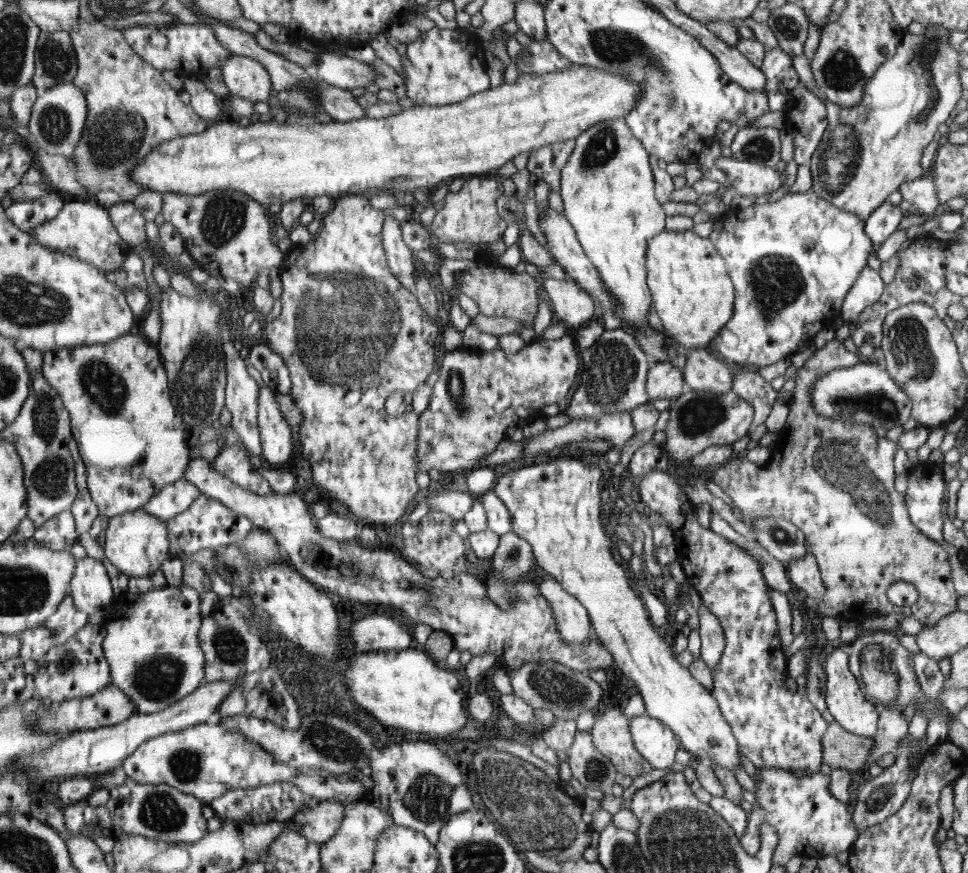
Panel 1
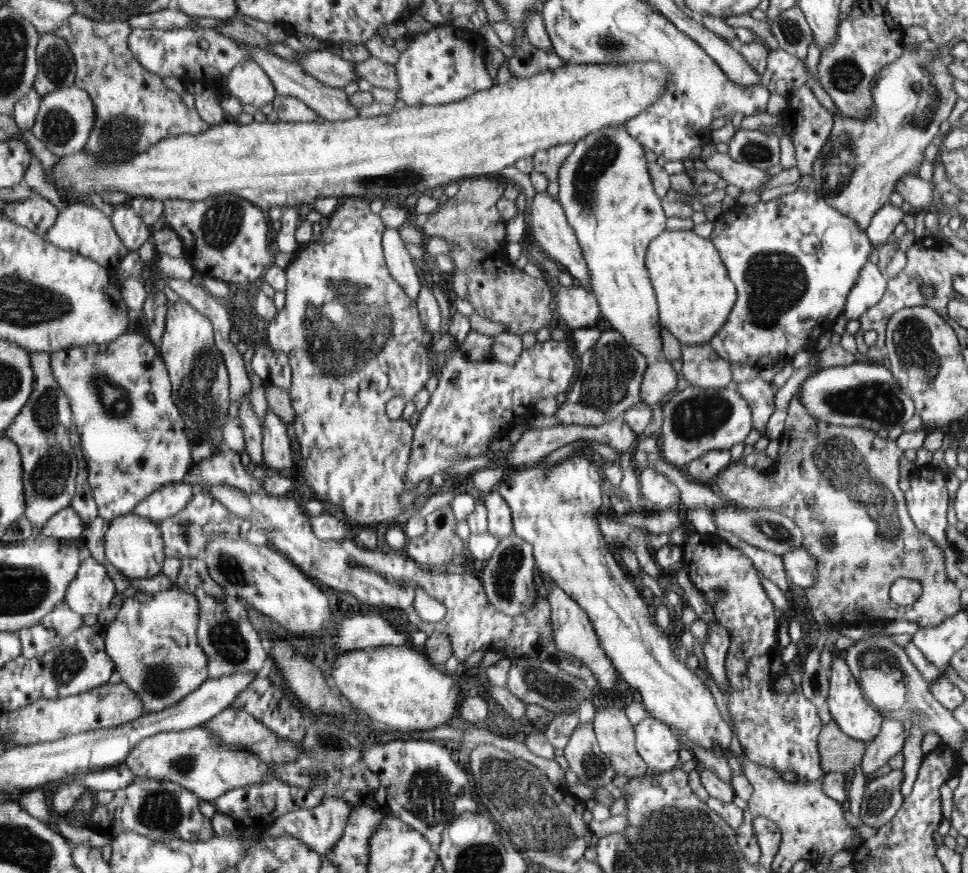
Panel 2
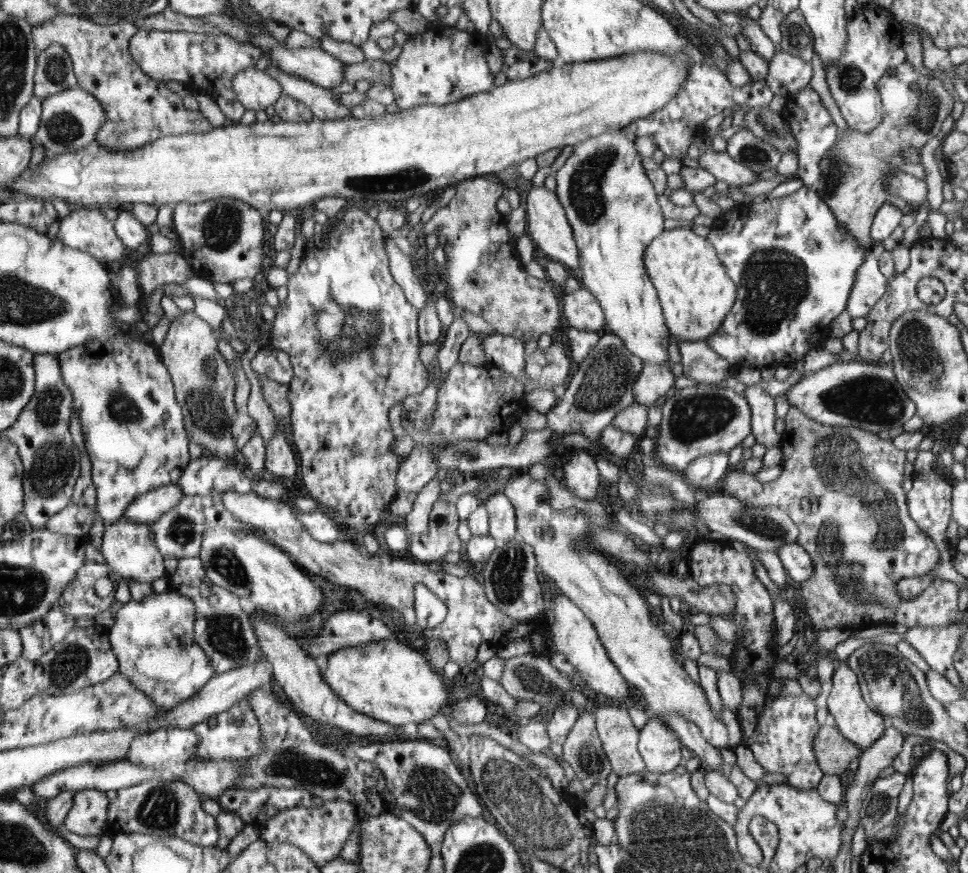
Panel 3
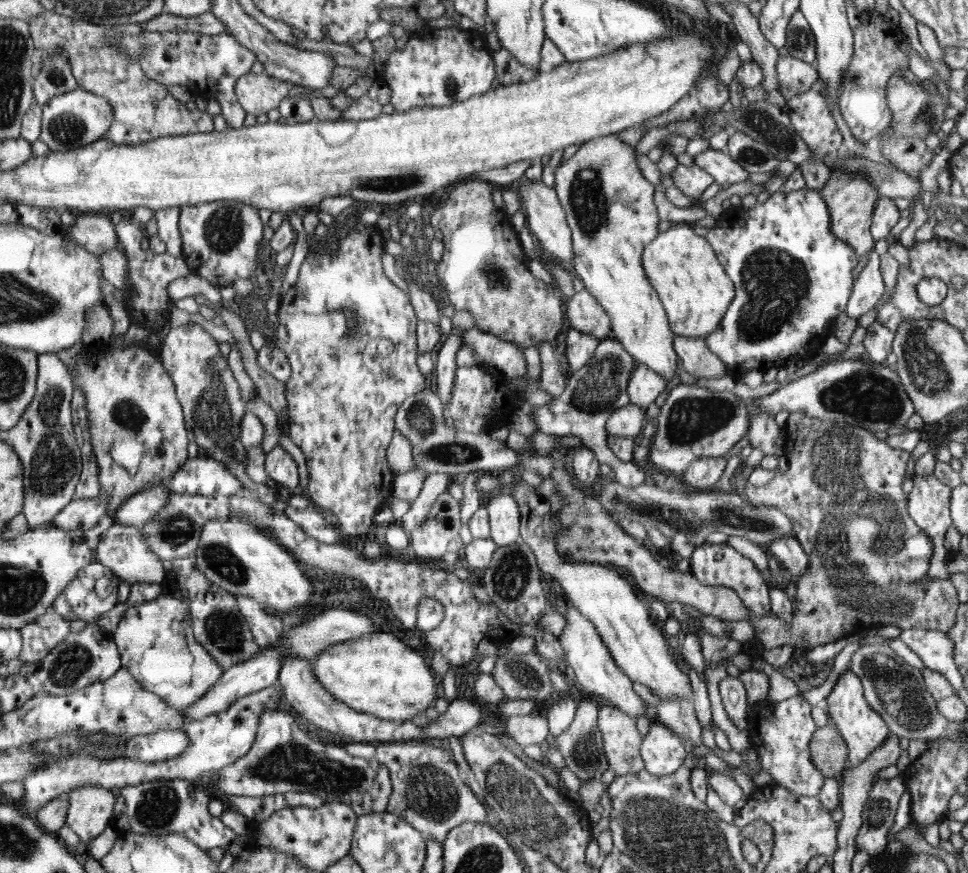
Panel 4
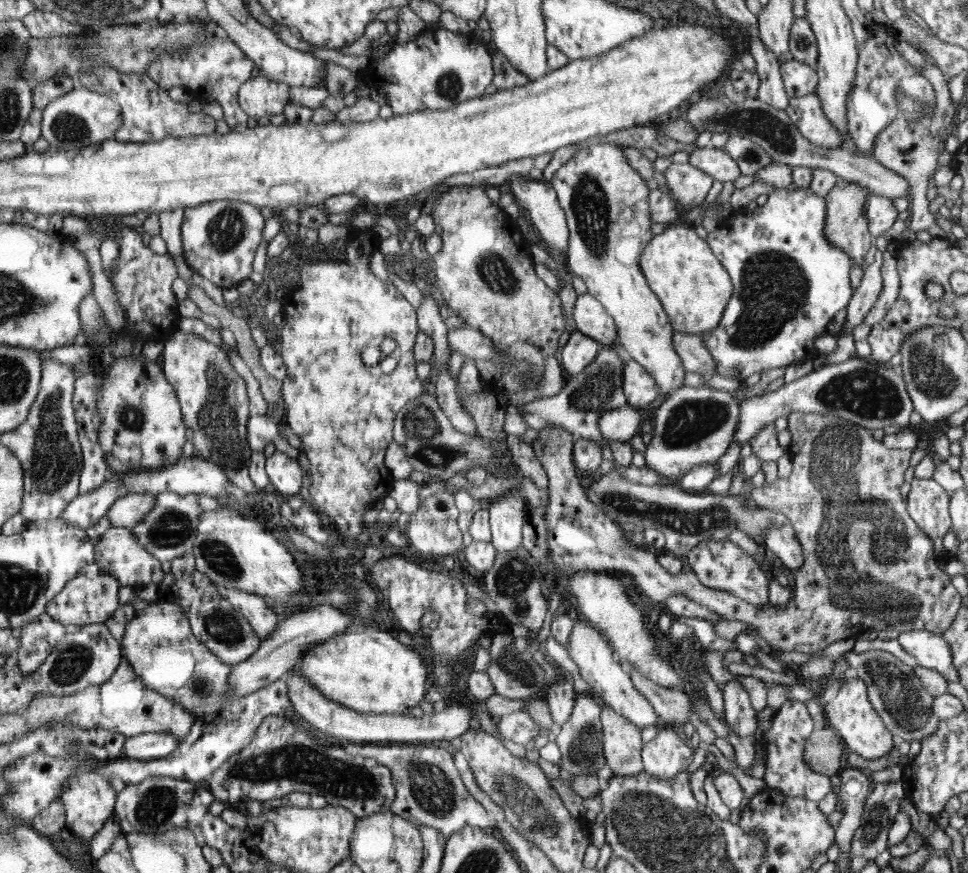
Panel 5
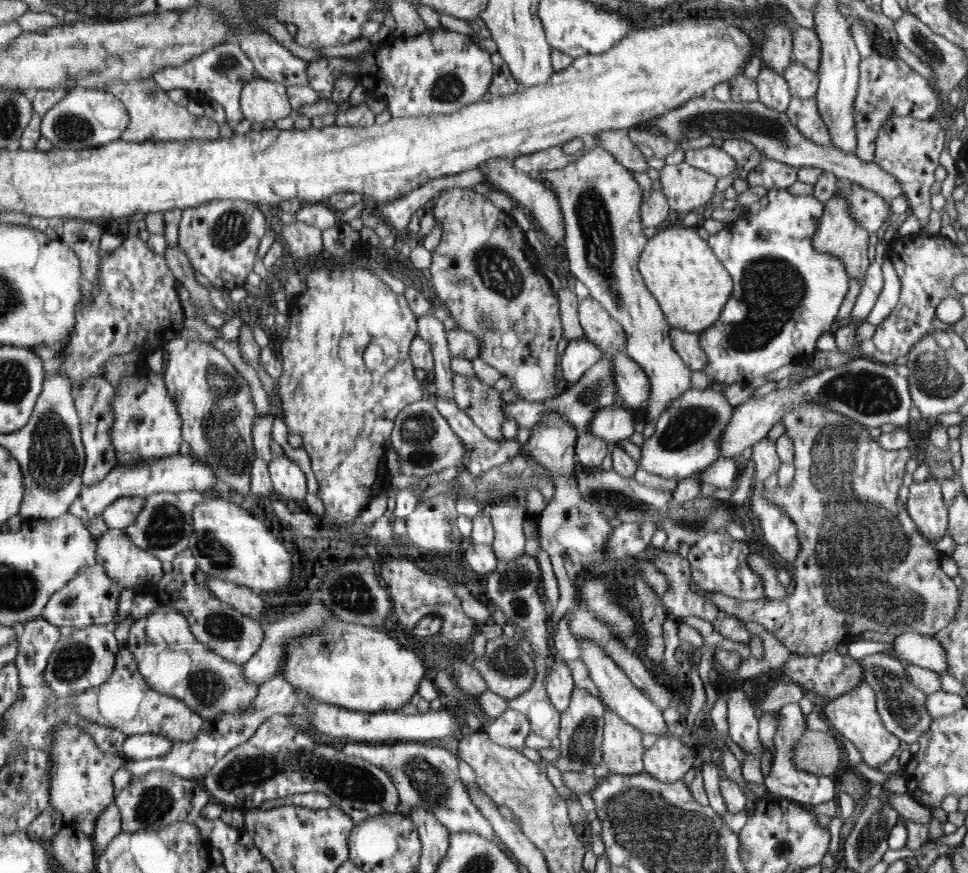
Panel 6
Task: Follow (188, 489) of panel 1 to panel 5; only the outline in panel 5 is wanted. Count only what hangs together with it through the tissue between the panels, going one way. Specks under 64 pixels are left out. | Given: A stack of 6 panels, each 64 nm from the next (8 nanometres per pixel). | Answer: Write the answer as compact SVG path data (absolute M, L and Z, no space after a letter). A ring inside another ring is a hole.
M130 494L118 498L105 518L111 527L133 529L153 510L156 495Z

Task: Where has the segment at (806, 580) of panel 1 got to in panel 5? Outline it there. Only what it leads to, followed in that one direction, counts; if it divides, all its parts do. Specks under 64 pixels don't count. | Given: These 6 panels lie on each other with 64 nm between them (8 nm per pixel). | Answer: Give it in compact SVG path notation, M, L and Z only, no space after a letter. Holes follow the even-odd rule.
M790 522L766 529L764 542L769 555L776 554L784 566L792 569L793 573L802 567L804 556L801 544Z

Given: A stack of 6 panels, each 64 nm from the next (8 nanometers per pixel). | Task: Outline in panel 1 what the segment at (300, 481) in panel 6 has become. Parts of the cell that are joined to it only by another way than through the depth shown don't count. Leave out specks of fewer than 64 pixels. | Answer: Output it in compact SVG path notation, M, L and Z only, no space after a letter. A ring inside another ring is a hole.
M262 387L257 398L261 457L266 464L280 467L289 463L292 452L292 430L282 416L277 396L270 387Z

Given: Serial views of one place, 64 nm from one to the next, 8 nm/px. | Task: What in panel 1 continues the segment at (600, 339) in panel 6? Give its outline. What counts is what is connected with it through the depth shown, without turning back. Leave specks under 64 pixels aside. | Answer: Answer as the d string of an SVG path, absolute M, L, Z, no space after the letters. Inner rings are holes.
M542 276L541 282L544 292L552 302L556 316L567 327L582 327L598 317L596 300L574 280L570 278L559 280Z

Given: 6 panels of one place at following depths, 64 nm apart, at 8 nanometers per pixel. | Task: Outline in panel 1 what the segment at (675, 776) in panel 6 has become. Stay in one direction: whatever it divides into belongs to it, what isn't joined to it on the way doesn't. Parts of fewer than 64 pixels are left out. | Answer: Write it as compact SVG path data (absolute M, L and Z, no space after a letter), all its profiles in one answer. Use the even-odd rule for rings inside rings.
M646 713L632 718L630 725L637 751L645 756L654 768L664 769L674 764L680 742L676 740L676 733L672 732L668 725Z

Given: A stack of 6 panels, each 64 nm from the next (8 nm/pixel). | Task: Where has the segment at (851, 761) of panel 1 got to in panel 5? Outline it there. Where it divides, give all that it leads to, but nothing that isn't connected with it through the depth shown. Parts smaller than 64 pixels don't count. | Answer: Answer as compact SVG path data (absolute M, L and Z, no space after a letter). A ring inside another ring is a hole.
M832 727L814 728L804 745L804 762L814 772L835 780L839 776L843 752L845 744Z

